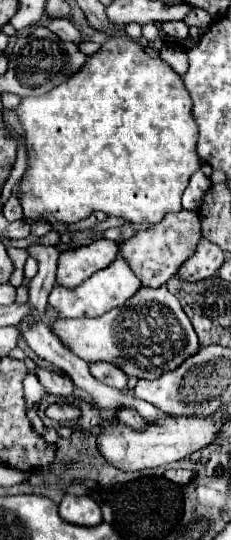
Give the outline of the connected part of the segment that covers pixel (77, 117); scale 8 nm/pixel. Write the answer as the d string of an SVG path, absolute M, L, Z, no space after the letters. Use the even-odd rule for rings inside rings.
M114 36L106 40L100 50L88 58L88 62L68 80L62 82L58 88L52 88L50 92L38 96L38 98L22 98L22 104L18 106L18 118L24 124L26 130L26 144L30 148L30 168L26 172L26 178L20 186L20 204L24 208L24 216L30 220L38 220L44 212L52 212L54 218L62 224L76 224L84 218L88 218L92 212L102 210L108 216L120 216L128 222L136 224L158 224L168 212L178 212L182 210L180 196L184 188L188 186L188 180L192 174L200 168L202 160L196 152L196 142L198 142L198 128L192 118L192 98L186 92L186 86L182 84L182 78L172 70L172 66L160 58L150 58L144 52L144 46L130 40L128 36Z

